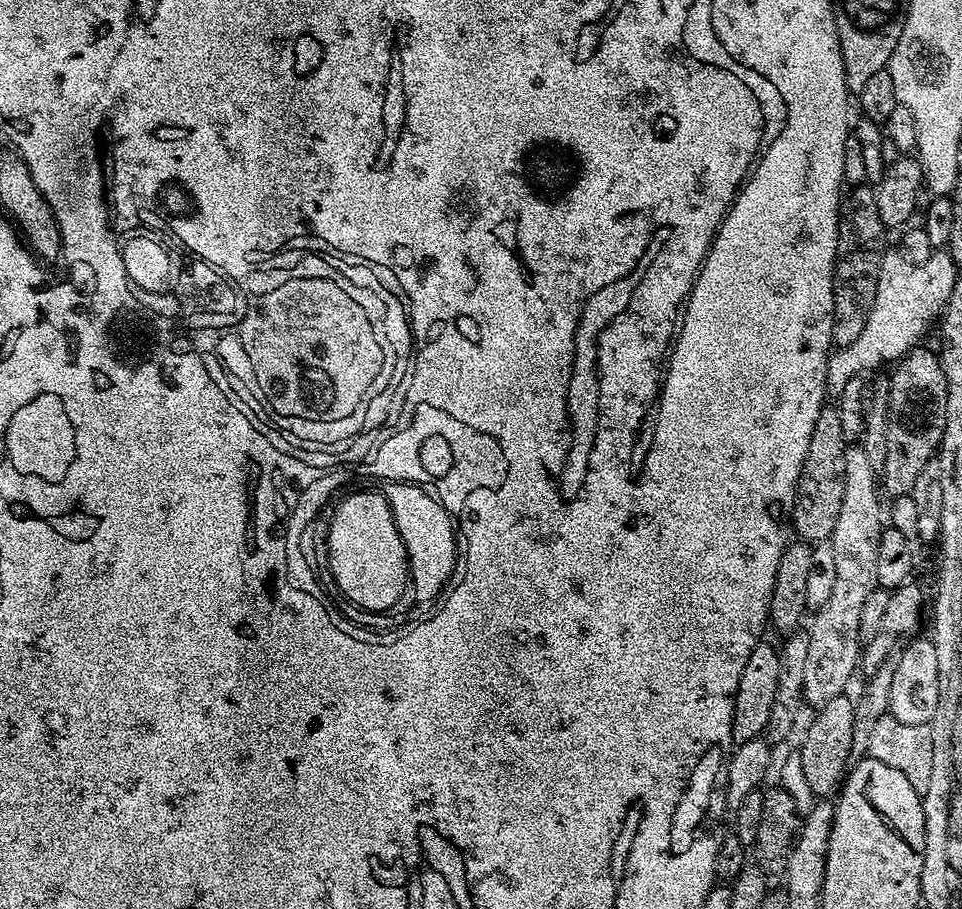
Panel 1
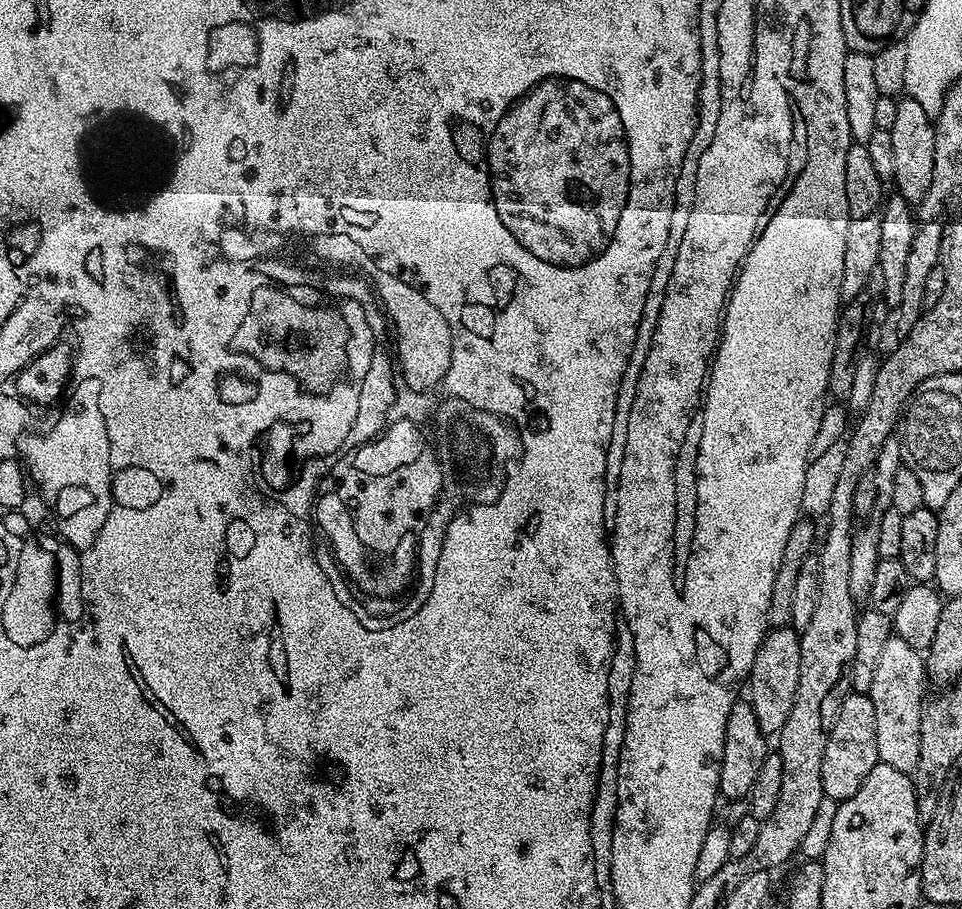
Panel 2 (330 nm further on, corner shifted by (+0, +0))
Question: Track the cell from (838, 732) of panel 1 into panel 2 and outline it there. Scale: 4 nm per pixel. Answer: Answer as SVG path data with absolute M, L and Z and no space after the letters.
M849 691L832 723L832 729L826 742L826 754L822 754L822 790L829 801L848 800L858 794L858 786L866 782L866 774L880 763L878 758L878 722L874 722L874 702L863 692Z

